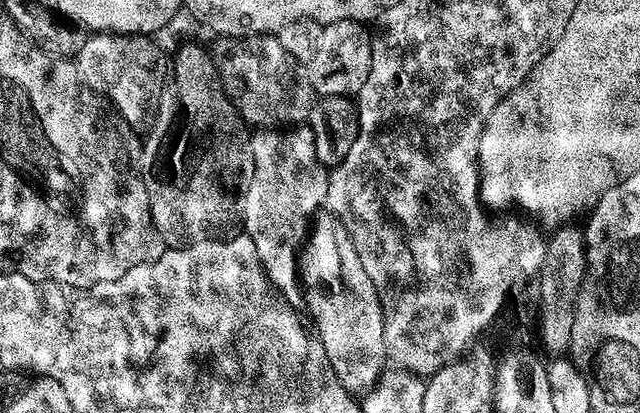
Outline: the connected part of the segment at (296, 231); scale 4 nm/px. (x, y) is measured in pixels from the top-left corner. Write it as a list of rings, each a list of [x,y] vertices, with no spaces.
[[[298,124],[286,129],[290,130],[258,128],[249,135],[254,171],[242,200],[240,226],[252,244],[256,244],[256,252],[271,282],[283,295],[291,296],[300,290],[296,257],[308,232],[308,221],[326,194],[328,198],[331,193],[332,178],[327,167],[318,162],[316,140],[309,125]]]

